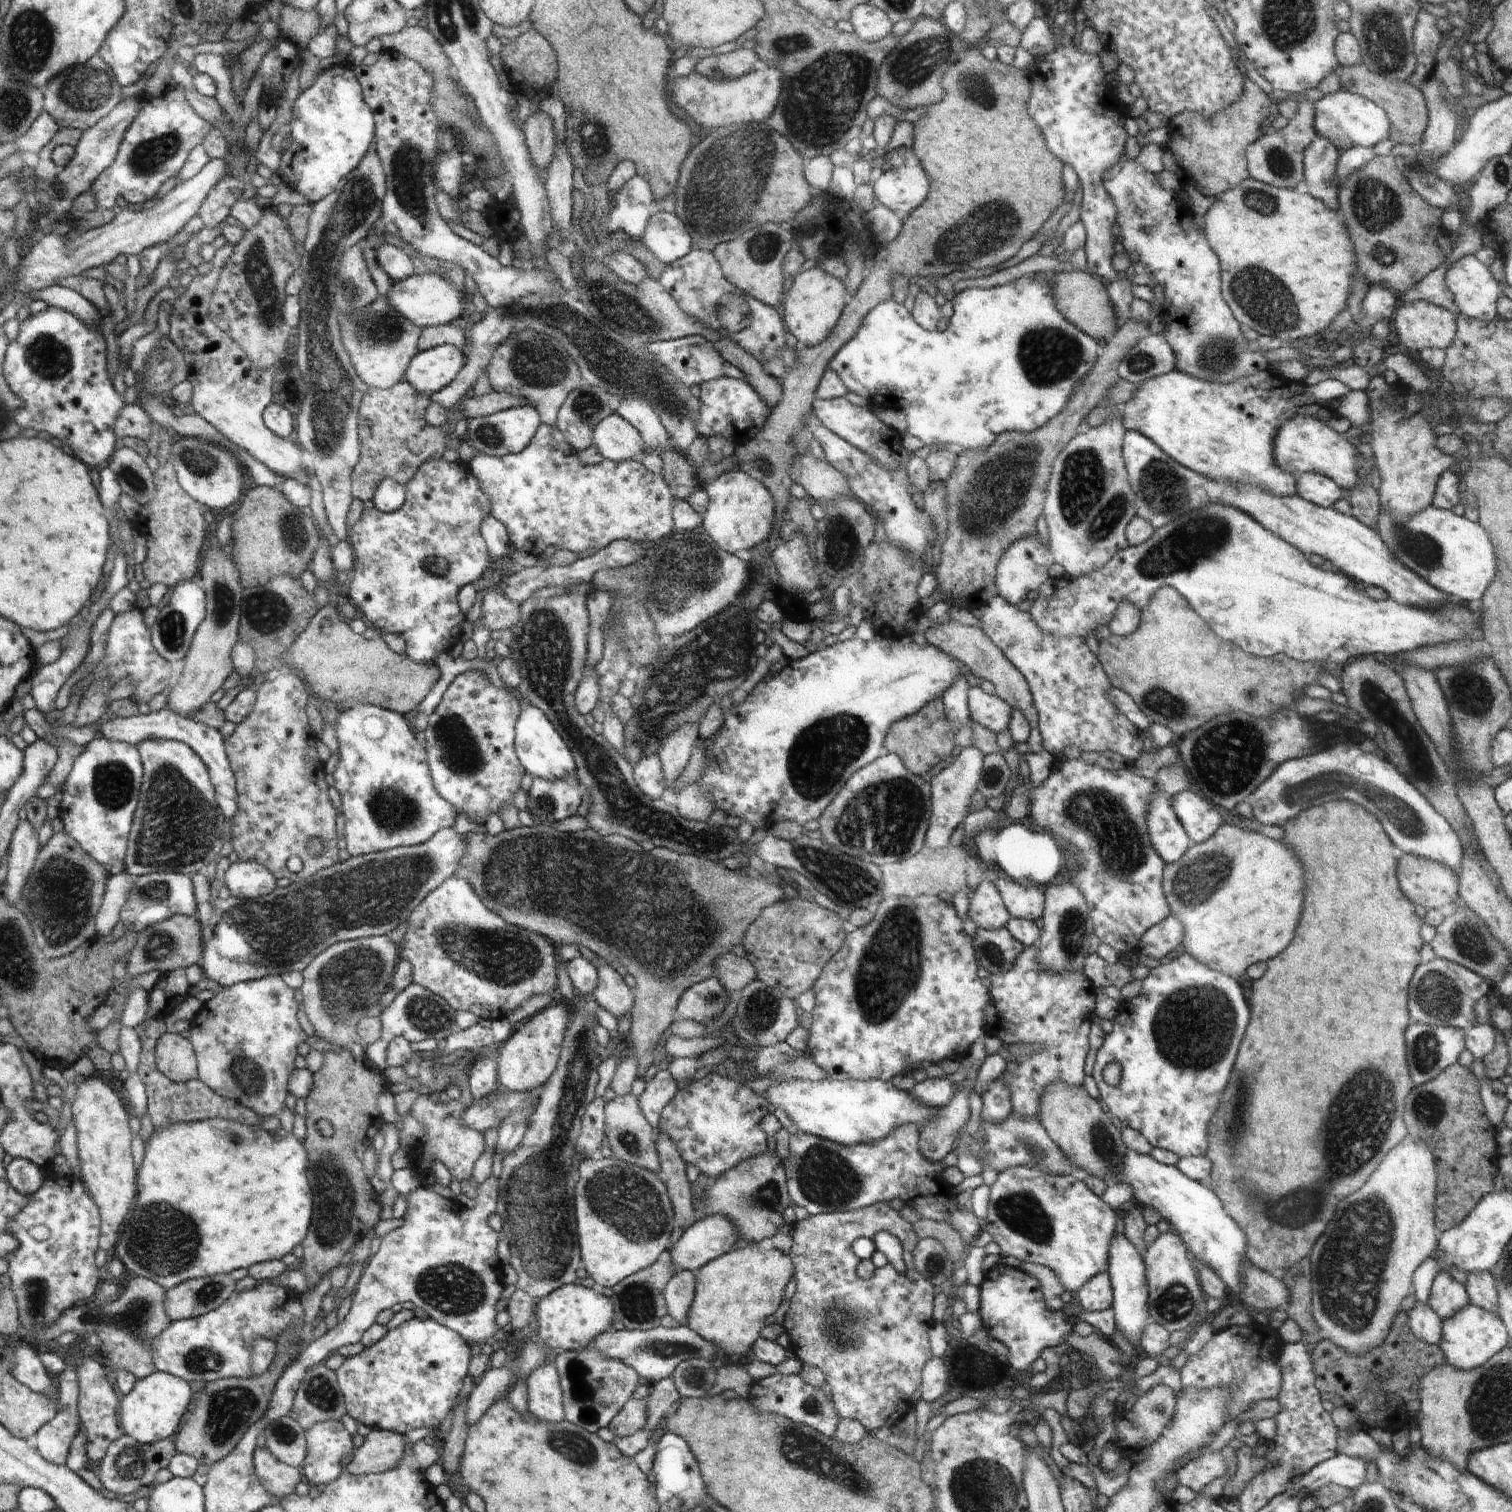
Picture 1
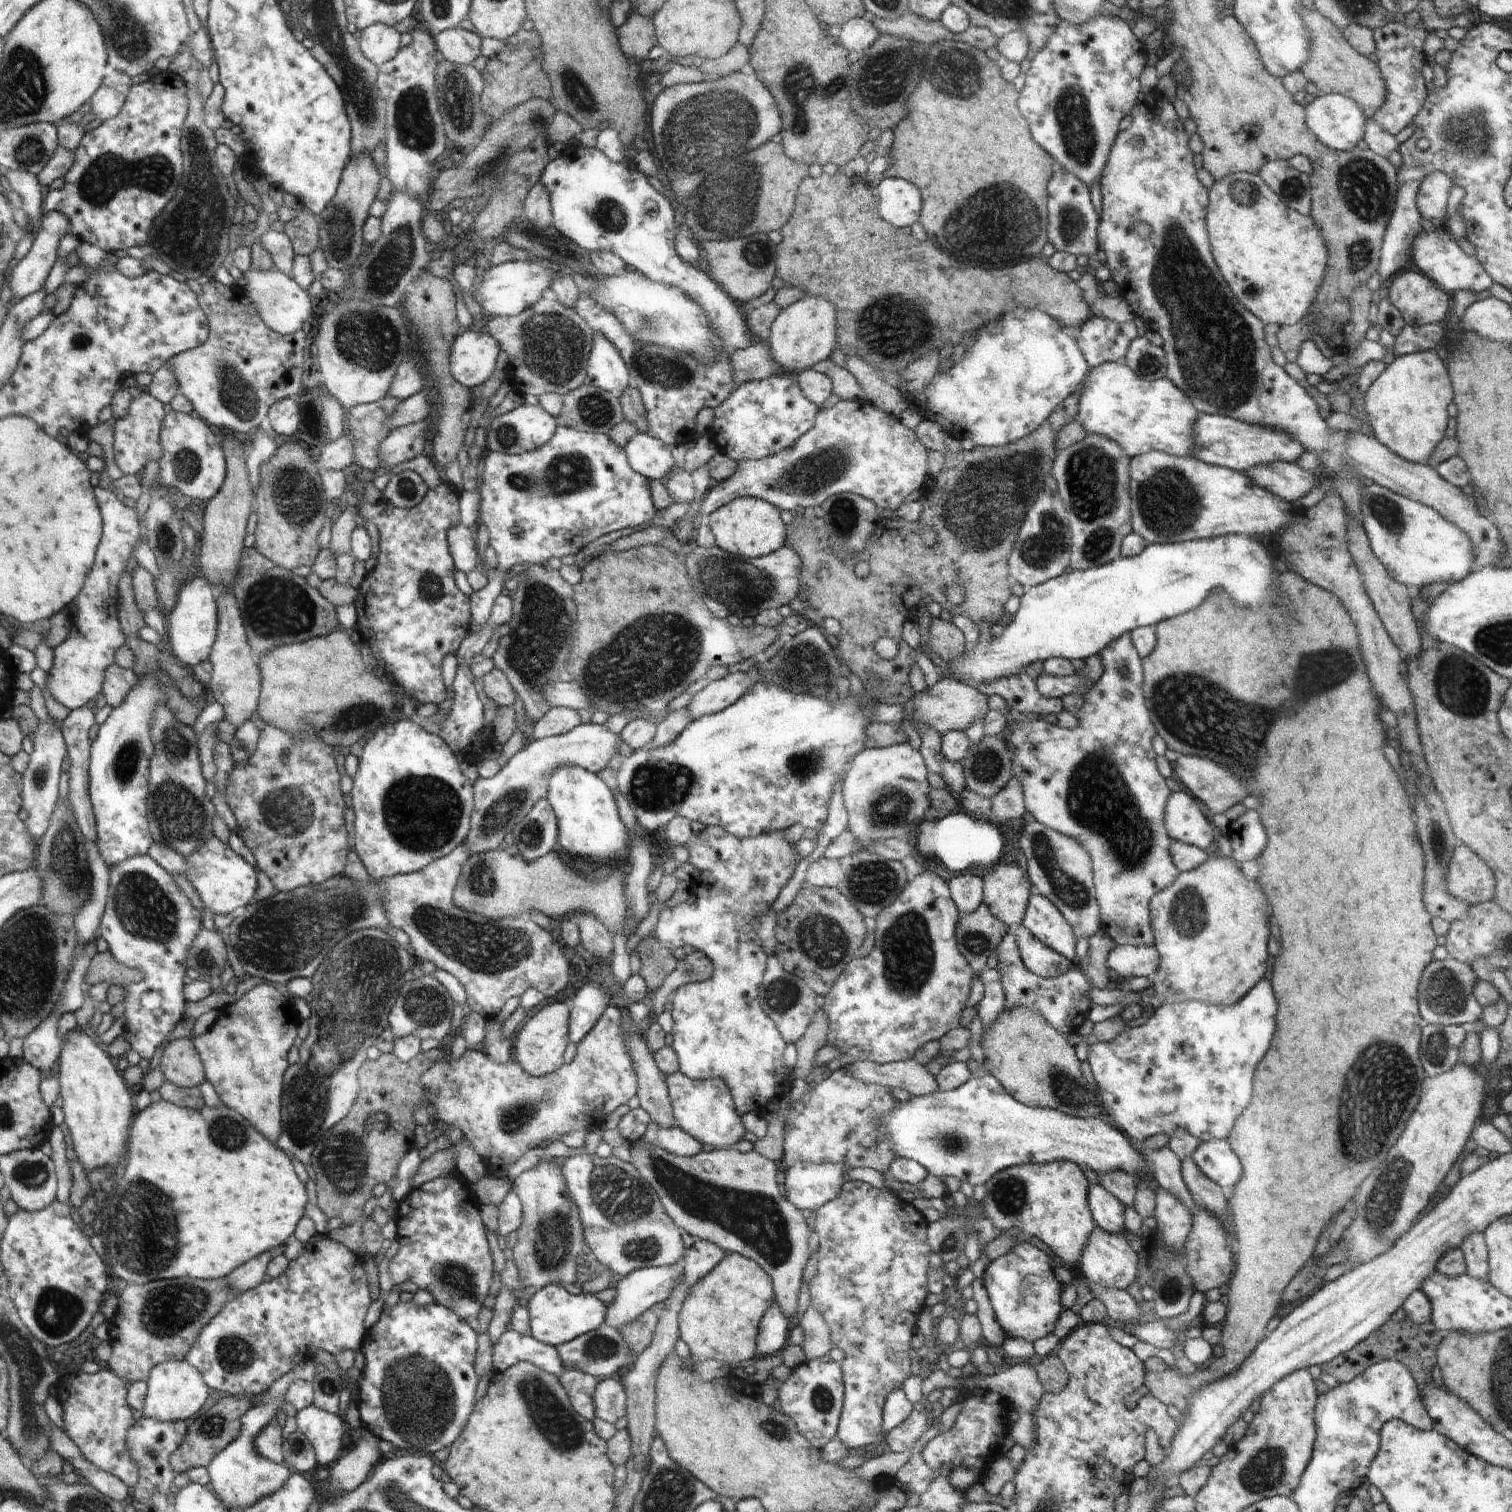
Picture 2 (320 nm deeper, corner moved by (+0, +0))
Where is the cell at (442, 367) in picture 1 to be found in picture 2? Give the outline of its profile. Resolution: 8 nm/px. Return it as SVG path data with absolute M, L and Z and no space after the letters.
M466 330L454 338L451 373L459 383L473 389L492 376L498 354L499 342L490 333Z

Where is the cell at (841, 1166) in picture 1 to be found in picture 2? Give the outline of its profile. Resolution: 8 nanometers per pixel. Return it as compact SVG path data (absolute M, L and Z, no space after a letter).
M800 1161L784 1167L784 1184L789 1199L799 1209L817 1211L841 1192L842 1174L847 1168Z

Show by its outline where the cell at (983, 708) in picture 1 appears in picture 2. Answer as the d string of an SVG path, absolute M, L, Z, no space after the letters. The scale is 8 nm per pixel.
M941 679L934 685L928 686L921 693L914 695L914 712L912 725L918 732L919 728L931 728L940 736L949 731L966 731L975 721L988 710L987 698L978 689L969 687L954 679Z

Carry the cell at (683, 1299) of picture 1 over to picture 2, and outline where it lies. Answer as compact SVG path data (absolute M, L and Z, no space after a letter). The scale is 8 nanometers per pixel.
M698 1240L689 1247L682 1262L685 1283L690 1288L705 1274L708 1274L724 1257L724 1251L718 1245Z

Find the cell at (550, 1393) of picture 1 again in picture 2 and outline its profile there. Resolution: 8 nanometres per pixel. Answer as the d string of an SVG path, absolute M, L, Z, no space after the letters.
M572 1369L562 1370L558 1375L571 1403L582 1418L592 1419L595 1417L595 1408L593 1405L593 1396L598 1380L594 1375Z

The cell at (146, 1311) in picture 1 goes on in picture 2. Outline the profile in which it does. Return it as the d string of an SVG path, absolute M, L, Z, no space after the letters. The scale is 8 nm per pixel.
M192 1277L158 1280L144 1286L128 1284L119 1298L117 1311L108 1322L111 1357L104 1366L127 1381L146 1381L150 1372L164 1361L184 1361L201 1330L234 1298L235 1292L229 1287L225 1277L214 1280Z

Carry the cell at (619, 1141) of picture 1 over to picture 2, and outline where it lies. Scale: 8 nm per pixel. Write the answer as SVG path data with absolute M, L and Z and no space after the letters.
M641 1138L632 1143L630 1164L633 1164L650 1186L657 1192L664 1204L666 1214L690 1236L718 1245L723 1251L738 1253L762 1267L773 1279L775 1300L785 1317L796 1312L798 1292L802 1286L802 1270L810 1256L810 1230L802 1218L800 1209L788 1202L776 1184L776 1164L756 1152L741 1153L738 1149L714 1149L699 1152L691 1157L679 1157L659 1146L646 1147Z

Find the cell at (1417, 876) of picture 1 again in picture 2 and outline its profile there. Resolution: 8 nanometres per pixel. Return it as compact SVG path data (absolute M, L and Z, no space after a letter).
M1458 842L1447 868L1447 889L1470 906L1480 905L1493 900L1495 874L1475 852Z

